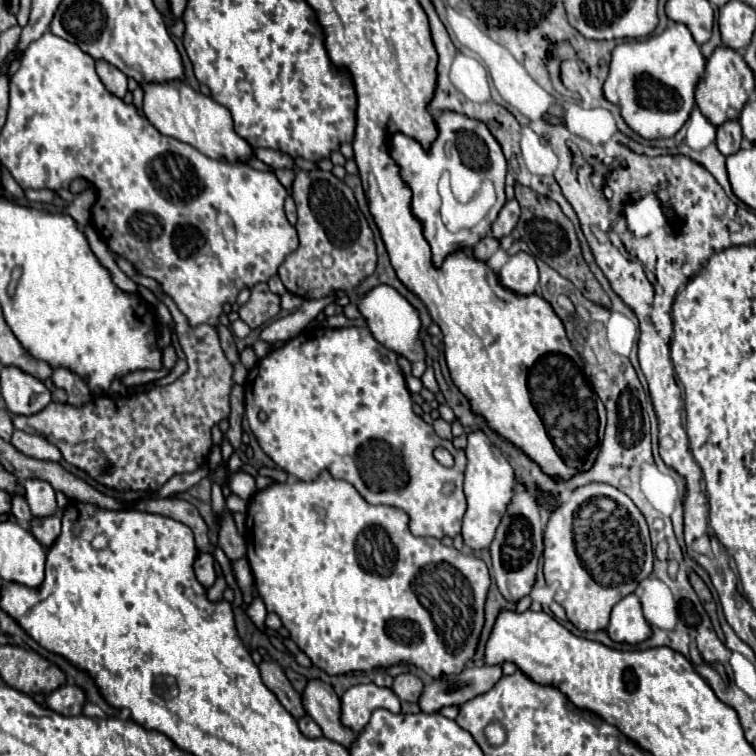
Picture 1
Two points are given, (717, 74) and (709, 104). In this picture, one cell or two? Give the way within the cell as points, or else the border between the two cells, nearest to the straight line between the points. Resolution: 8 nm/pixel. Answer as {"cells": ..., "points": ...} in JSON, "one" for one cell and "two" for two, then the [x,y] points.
{"cells":"one","points":[[708,104]]}

